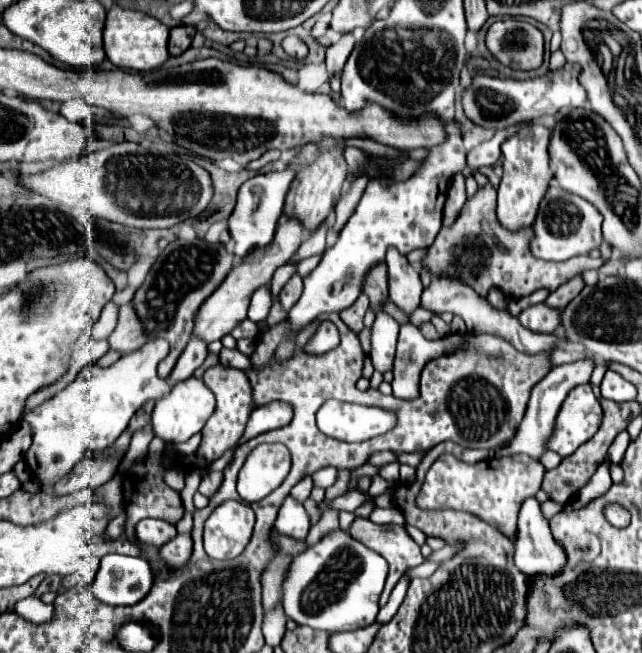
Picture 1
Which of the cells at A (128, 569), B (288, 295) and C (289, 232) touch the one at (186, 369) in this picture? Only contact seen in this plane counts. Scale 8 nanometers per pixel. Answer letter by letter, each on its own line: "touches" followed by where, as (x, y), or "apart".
A: apart
B: apart
C: touches (201, 339)

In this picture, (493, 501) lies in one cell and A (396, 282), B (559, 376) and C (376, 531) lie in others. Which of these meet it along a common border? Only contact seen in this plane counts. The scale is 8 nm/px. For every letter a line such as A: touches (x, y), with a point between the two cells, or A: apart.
A: apart
B: touches (517, 454)
C: apart

